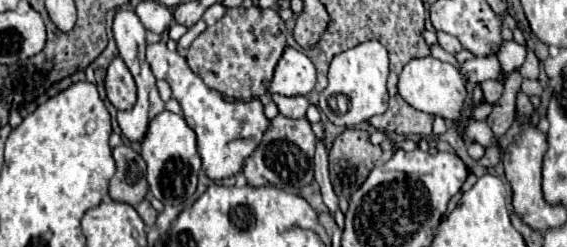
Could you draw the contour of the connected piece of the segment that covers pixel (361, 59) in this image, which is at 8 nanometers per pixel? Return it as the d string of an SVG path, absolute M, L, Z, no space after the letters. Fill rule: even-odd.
M377 40L363 42L355 48L349 48L337 54L329 66L329 84L321 92L321 104L325 104L327 100L327 110L325 108L321 110L335 126L357 126L361 122L367 122L375 114L383 114L387 110L387 100L389 100L387 74L389 74L387 50ZM337 94L343 94L349 98L349 108L345 114L339 114L337 110L329 110L329 100L335 98Z

